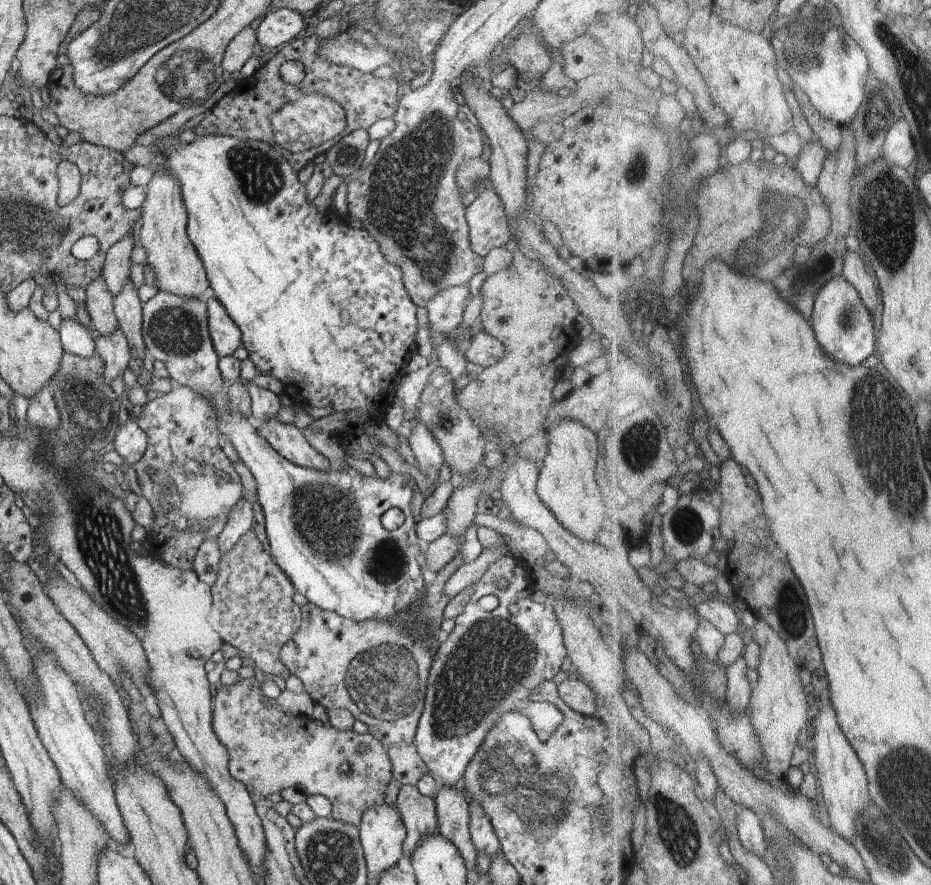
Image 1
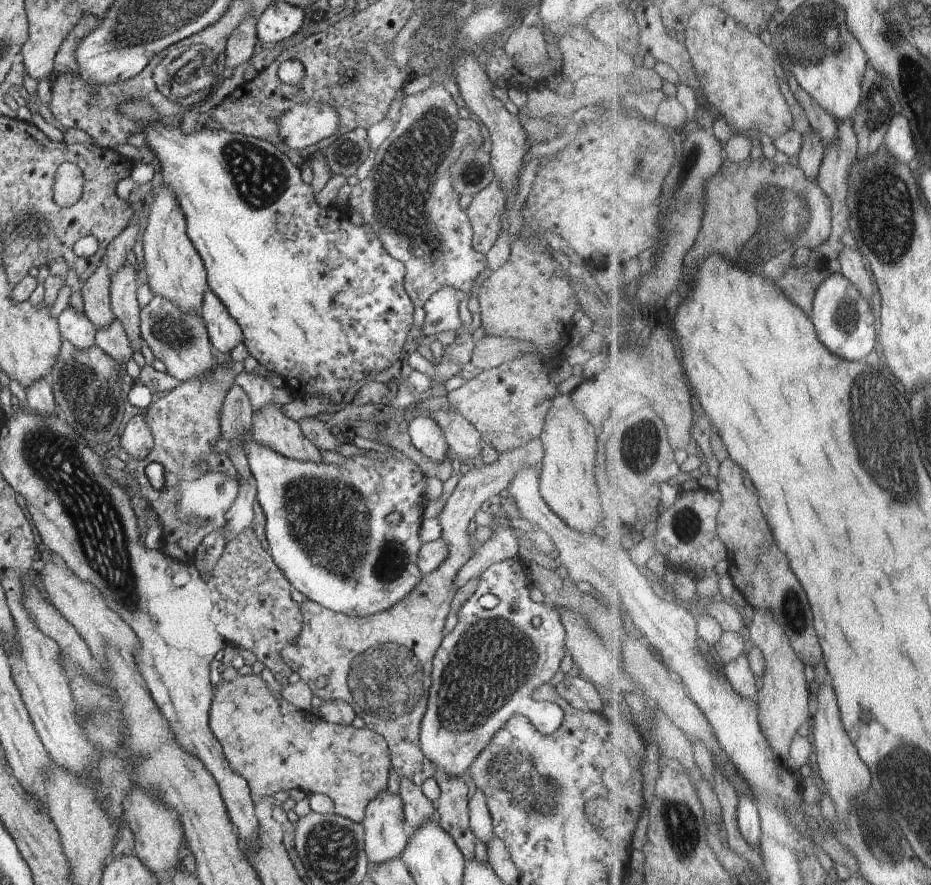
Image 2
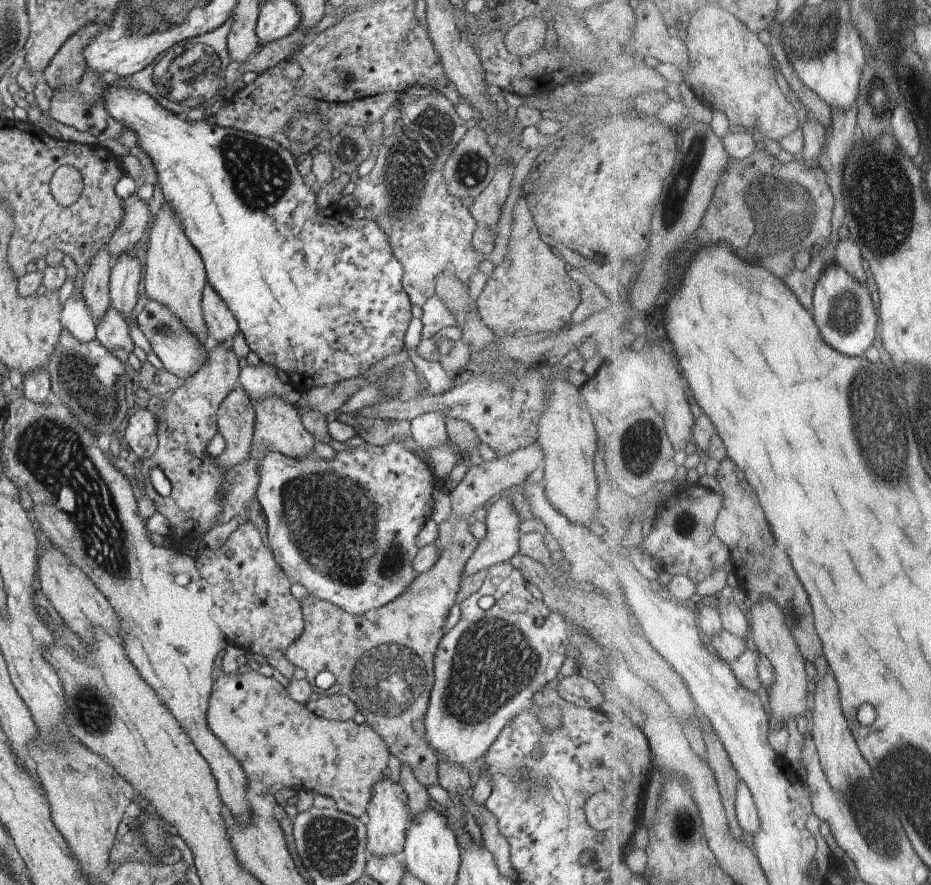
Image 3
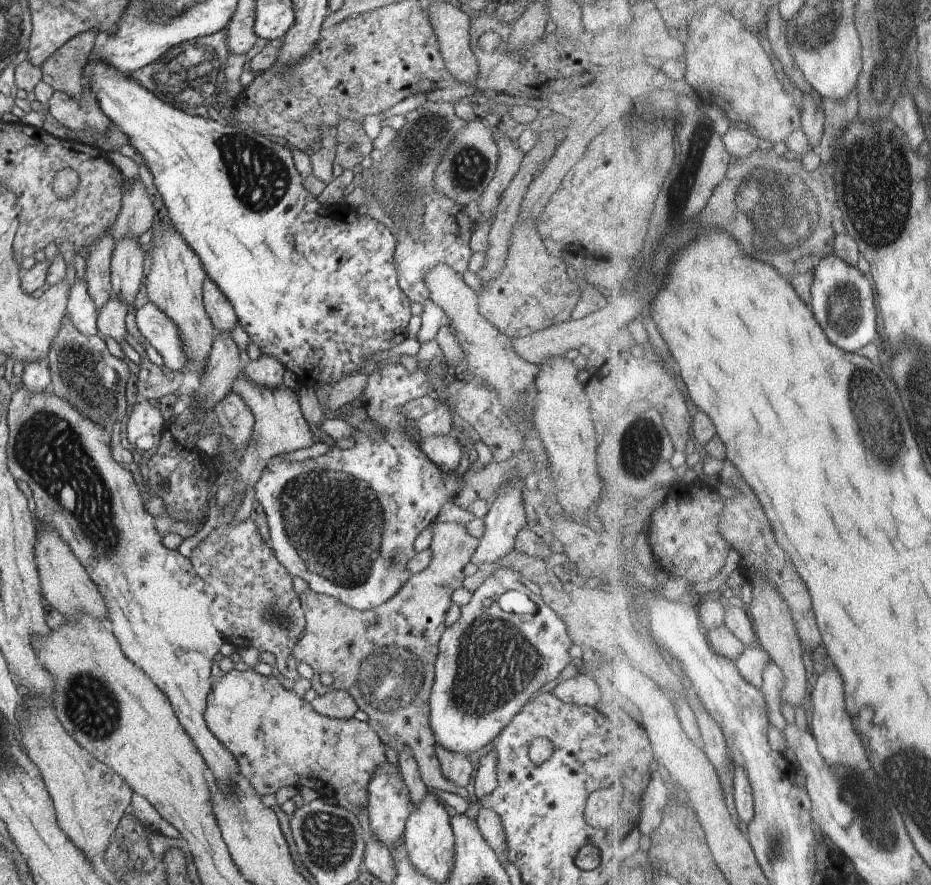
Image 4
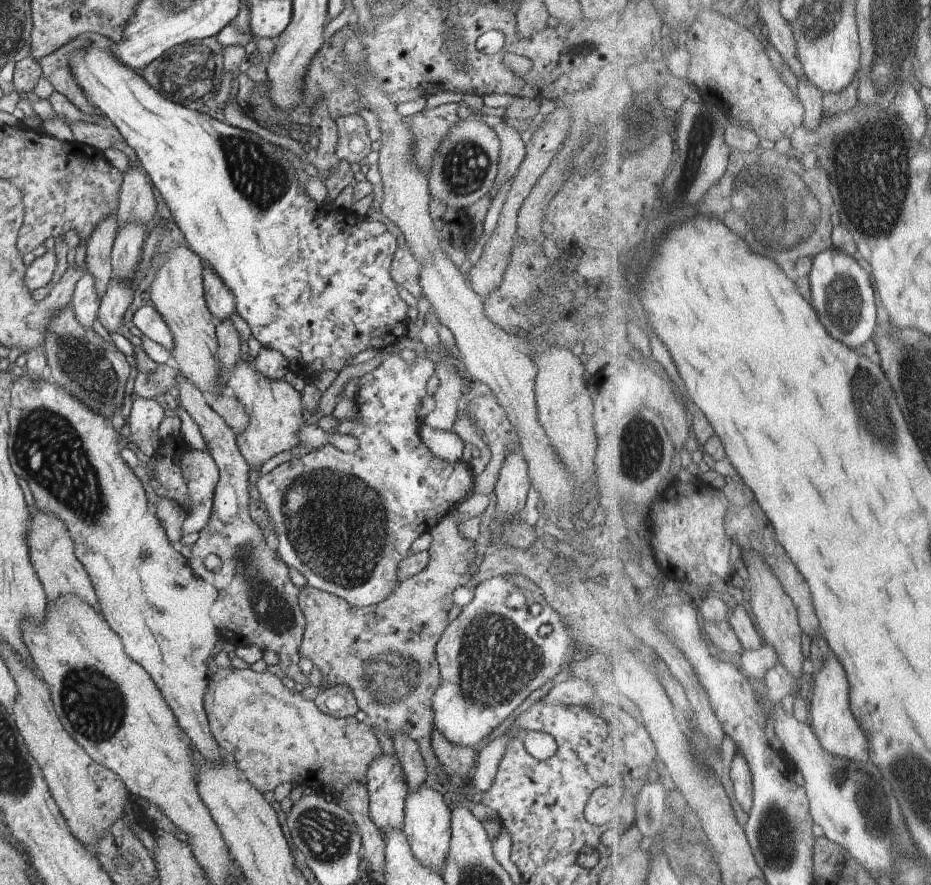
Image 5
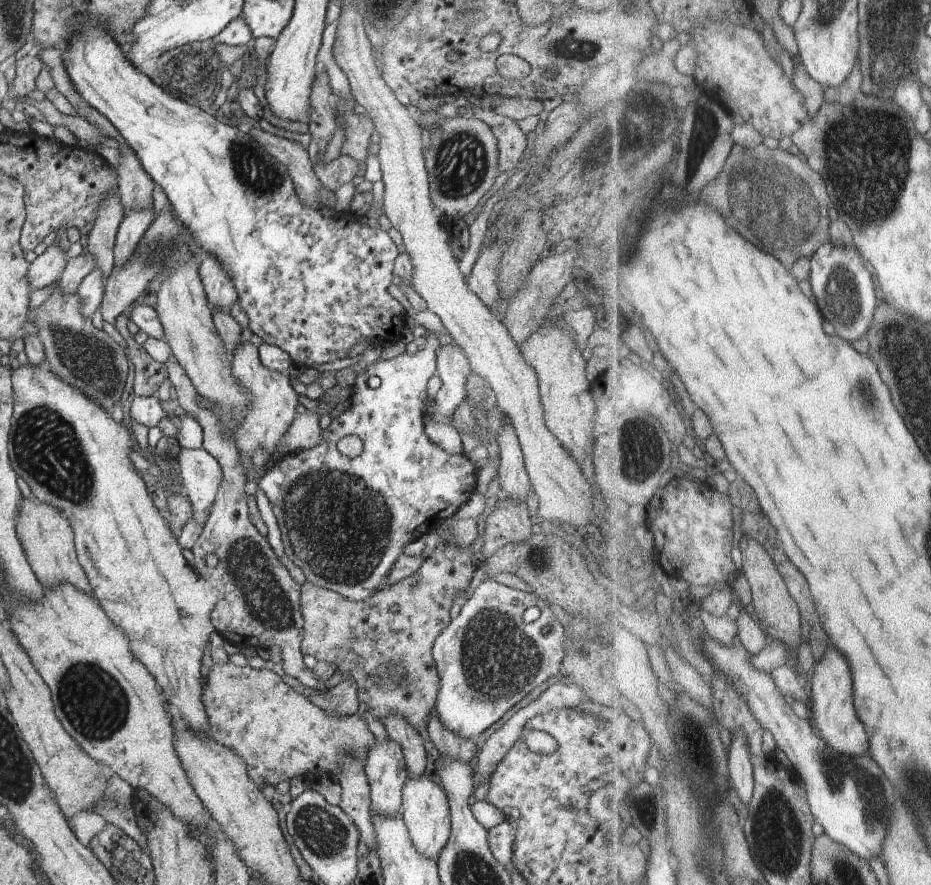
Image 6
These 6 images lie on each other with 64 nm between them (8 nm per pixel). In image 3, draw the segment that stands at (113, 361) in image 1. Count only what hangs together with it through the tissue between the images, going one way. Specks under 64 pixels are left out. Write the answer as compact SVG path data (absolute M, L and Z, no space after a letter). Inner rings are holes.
M110 305L97 324L95 337L109 351L123 348L130 353L134 350L135 344L130 339L128 325L125 316Z

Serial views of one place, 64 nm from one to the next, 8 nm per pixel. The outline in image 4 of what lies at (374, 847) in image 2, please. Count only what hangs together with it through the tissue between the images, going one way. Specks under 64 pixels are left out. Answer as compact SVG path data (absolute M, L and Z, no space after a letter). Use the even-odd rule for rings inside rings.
M388 762L382 763L374 771L367 790L369 794L366 807L371 830L373 835L390 850L394 845L399 845L403 842L406 819L411 811L410 806L412 804L399 767L390 765Z

